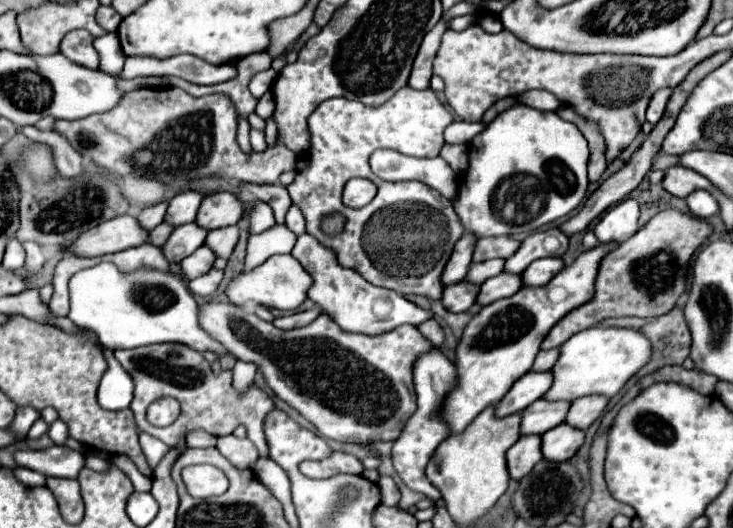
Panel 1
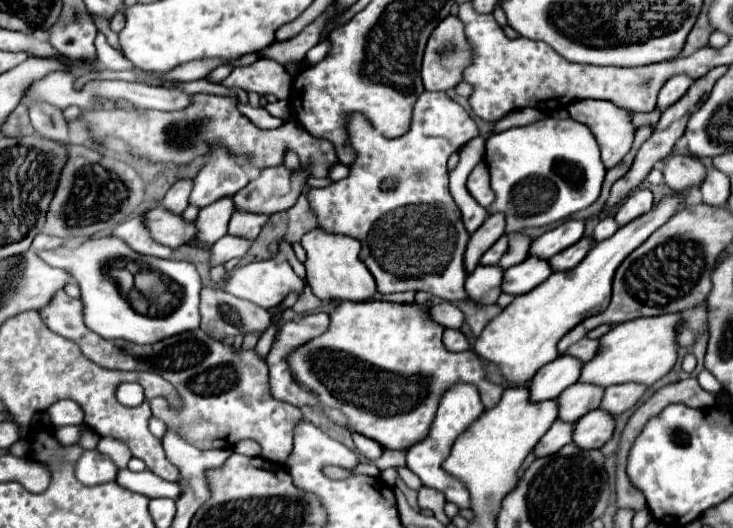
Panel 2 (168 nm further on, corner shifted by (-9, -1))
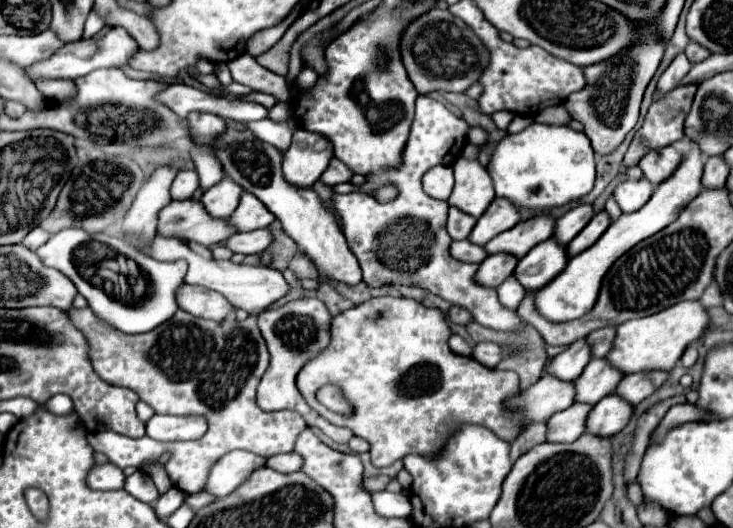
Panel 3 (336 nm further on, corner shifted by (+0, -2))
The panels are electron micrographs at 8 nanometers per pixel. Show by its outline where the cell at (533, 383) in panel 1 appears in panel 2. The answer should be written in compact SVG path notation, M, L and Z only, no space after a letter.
M569 354L557 356L553 362L543 366L531 380L531 400L541 402L559 396L567 386L579 380L583 364L577 358L569 358Z

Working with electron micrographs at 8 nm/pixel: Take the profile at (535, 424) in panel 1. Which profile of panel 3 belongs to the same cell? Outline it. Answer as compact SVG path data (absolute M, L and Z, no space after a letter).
M592 359L574 381L574 403L596 405L600 399L612 393L618 379L622 379L622 375L618 375L618 371L610 371L604 359Z

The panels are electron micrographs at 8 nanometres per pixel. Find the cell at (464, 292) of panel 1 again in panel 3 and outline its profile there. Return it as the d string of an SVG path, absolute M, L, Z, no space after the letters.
M498 253L498 255L488 255L478 271L476 271L476 283L488 289L498 289L498 285L512 275L514 267L516 267L518 259L506 255L506 253Z

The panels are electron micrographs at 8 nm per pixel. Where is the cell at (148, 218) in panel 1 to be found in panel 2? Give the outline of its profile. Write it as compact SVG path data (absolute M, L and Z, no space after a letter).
M183 178L183 180L177 180L169 192L165 194L165 198L161 200L161 204L175 212L175 214L181 214L187 206L189 206L189 194L191 194L191 186L193 186L193 180L189 178Z

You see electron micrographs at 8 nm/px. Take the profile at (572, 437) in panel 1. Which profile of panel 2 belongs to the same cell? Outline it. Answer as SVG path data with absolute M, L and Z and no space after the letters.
M591 410L591 414L585 414L579 422L575 422L573 442L583 450L601 448L607 440L611 440L613 432L615 418L605 410Z

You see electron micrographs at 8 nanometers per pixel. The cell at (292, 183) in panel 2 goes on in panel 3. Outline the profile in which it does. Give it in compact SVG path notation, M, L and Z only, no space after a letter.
M306 129L294 131L294 141L282 159L284 179L296 187L312 187L332 157L332 145L324 139L322 149L318 149L318 141L322 135L310 133Z

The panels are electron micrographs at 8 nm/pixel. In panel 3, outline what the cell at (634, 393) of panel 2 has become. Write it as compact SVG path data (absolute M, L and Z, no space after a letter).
M646 371L642 375L626 375L614 389L614 395L618 395L620 399L624 399L630 405L638 405L642 399L652 395L664 383L666 377L668 377L668 373L662 375L662 371Z

